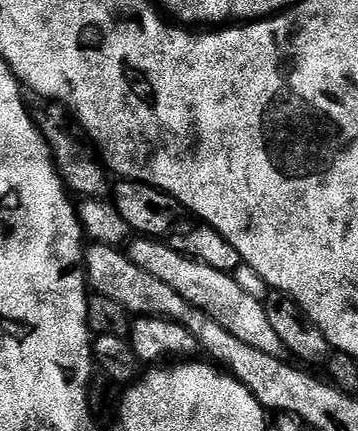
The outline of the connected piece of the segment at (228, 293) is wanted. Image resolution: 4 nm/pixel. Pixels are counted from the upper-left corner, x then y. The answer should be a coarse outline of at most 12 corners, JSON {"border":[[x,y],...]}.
{"border":[[135,236],[140,271],[236,339],[285,358],[260,296],[237,276]]}

